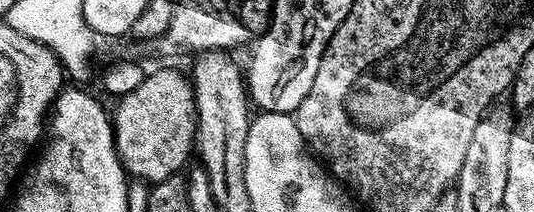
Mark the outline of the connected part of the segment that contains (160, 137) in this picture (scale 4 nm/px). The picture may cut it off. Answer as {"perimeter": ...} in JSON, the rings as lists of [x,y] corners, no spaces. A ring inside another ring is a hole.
{"perimeter":[[[155,70],[148,73],[141,80],[140,86],[133,88],[133,92],[126,94],[124,98],[118,99],[114,103],[115,114],[113,110],[113,129],[115,132],[115,150],[119,153],[119,163],[122,164],[123,169],[127,171],[132,179],[138,180],[144,184],[154,184],[161,180],[169,180],[169,176],[180,173],[184,168],[183,165],[187,162],[187,157],[192,157],[193,147],[195,145],[195,127],[197,125],[195,120],[195,92],[189,81],[188,75],[183,74],[179,70]]]}

